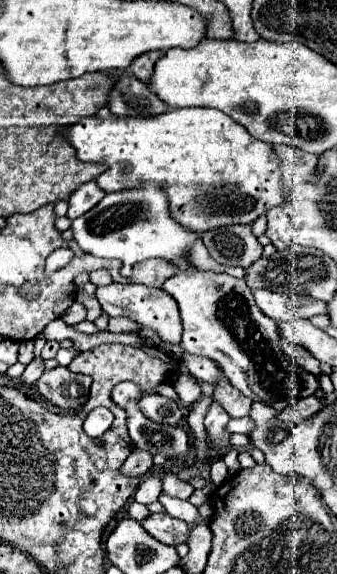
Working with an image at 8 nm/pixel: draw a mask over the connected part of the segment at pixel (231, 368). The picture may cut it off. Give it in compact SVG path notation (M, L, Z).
M192 269L192 271L178 271L172 279L168 279L164 283L162 289L176 299L176 303L180 307L182 323L184 323L184 333L182 333L180 343L160 343L158 345L158 349L164 351L166 355L180 359L184 353L190 353L190 355L202 355L202 357L212 359L214 365L224 373L224 377L234 387L238 387L246 397L250 397L252 401L264 401L264 403L276 407L278 411L292 405L298 397L310 397L320 387L318 377L314 377L312 373L306 373L298 363L288 361L288 355L282 351L282 337L278 331L278 323L268 319L256 307L252 291L248 289L244 279L236 279L236 277L230 277L224 273Z

